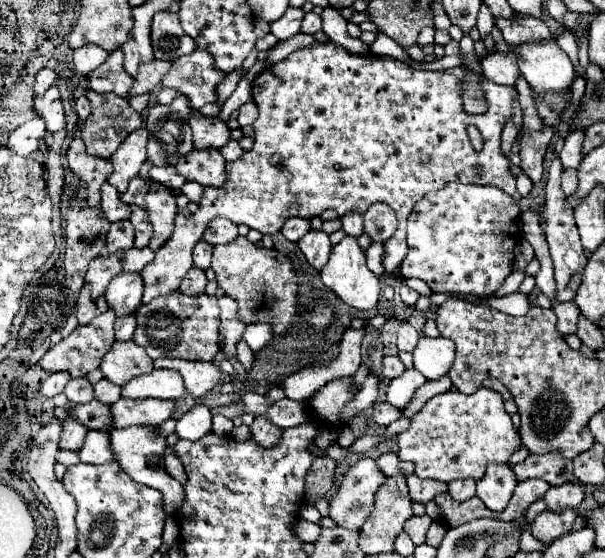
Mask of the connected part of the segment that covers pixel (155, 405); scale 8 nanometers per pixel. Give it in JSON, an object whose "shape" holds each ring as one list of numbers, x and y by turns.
{"shape":[[118,399,112,403,112,425,110,427,130,427,130,425,160,425,174,413,174,401,158,399]]}

